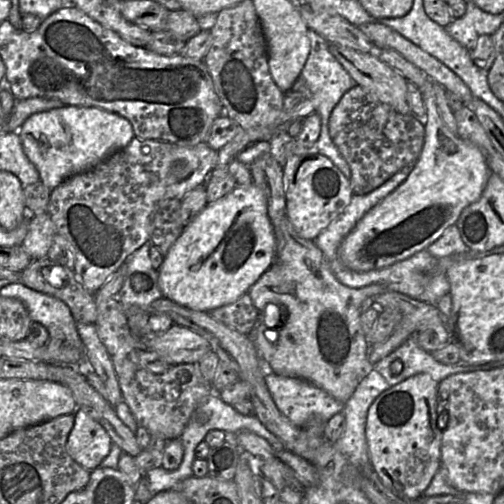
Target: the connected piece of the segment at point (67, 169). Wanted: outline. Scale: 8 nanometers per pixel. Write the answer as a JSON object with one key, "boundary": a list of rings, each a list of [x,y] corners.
{"boundary":[[[63,106],[35,113],[26,119],[18,134],[24,153],[36,167],[40,181],[50,190],[66,179],[94,168],[116,151],[125,148],[134,137],[132,125],[124,117],[97,107],[81,106]]]}

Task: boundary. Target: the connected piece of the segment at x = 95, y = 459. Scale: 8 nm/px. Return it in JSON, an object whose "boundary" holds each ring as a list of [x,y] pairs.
{"boundary":[[[83,407],[75,409],[75,422],[67,439],[66,450],[75,462],[92,471],[108,456],[113,442],[89,412]]]}

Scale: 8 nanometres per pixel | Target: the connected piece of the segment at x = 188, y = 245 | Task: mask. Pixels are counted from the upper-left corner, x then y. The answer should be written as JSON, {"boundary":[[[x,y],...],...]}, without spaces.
{"boundary":[[[254,183],[236,186],[223,198],[207,204],[184,228],[158,269],[159,288],[164,298],[208,313],[247,293],[271,266],[275,253],[266,194]]]}

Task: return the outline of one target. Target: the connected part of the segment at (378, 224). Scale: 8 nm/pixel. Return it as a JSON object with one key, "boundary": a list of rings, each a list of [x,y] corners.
{"boundary":[[[433,82],[426,83],[421,90],[425,91],[422,100],[426,111],[422,151],[406,180],[370,209],[342,241],[338,257],[351,270],[367,272],[382,269],[427,249],[449,226],[456,224],[464,208],[477,201],[485,189],[491,171],[482,152],[475,145],[453,134],[444,125],[436,107]]]}

